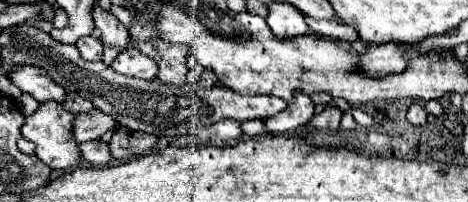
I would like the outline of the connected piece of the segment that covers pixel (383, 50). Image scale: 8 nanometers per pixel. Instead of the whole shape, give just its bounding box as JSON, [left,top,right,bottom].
[361,42,407,76]

